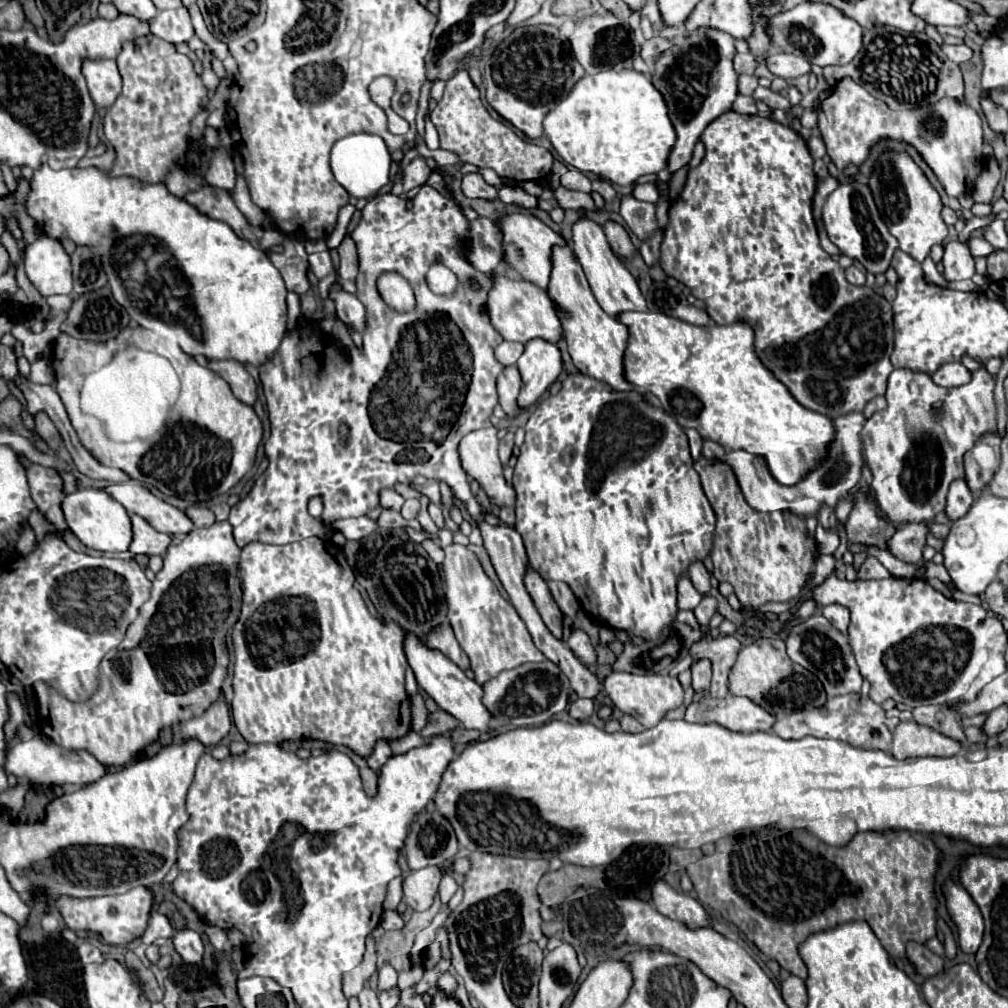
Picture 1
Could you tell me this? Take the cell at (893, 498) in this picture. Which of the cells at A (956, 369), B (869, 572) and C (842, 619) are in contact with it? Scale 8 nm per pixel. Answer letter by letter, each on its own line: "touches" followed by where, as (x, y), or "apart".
A: touches (951, 387)
B: apart
C: apart

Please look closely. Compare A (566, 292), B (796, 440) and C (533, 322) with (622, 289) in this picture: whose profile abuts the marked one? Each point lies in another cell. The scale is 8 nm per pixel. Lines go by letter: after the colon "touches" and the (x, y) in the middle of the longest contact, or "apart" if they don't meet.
A: touches (589, 283)
B: touches (631, 311)
C: apart

